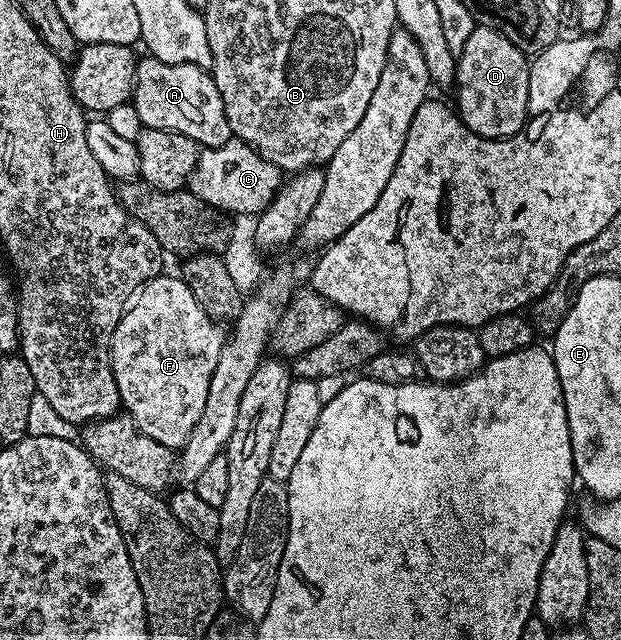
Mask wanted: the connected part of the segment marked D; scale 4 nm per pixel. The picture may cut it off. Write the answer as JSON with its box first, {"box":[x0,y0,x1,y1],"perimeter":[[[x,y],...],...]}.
{"box":[453,26,530,139],"perimeter":[[[475,26],[472,37],[464,41],[464,49],[456,56],[453,86],[458,87],[458,116],[476,133],[485,139],[508,139],[526,124],[526,110],[528,109],[528,77],[530,63],[527,52],[522,51],[508,37],[490,27]]]}

